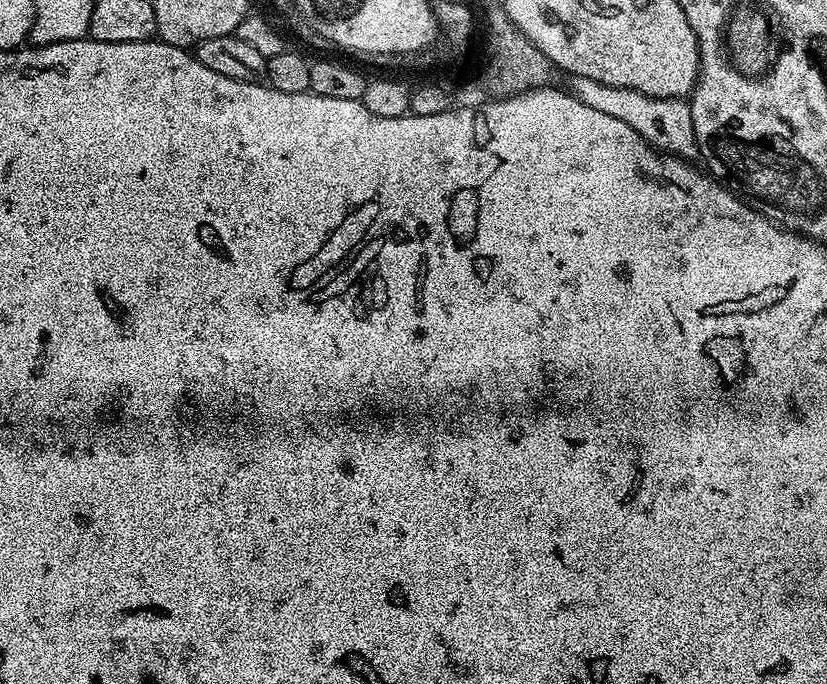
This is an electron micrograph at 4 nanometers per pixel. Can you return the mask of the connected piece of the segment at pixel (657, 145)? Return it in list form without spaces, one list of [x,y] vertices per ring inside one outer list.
[[[581,76],[575,77],[571,82],[573,83],[570,85],[571,91],[583,104],[594,110],[602,110],[602,114],[610,114],[626,122],[630,130],[637,132],[657,152],[679,156],[681,160],[689,162],[699,157],[700,147],[694,138],[694,118],[690,118],[690,106],[687,99],[654,98],[638,90],[606,86],[594,82],[594,78],[582,78]]]

